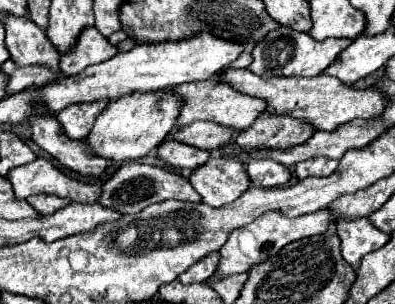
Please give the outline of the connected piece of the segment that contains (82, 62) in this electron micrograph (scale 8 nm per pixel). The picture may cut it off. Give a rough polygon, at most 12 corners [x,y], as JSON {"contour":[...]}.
{"contour":[[86,27],[60,55],[64,75],[108,61],[118,49],[96,27]]}

